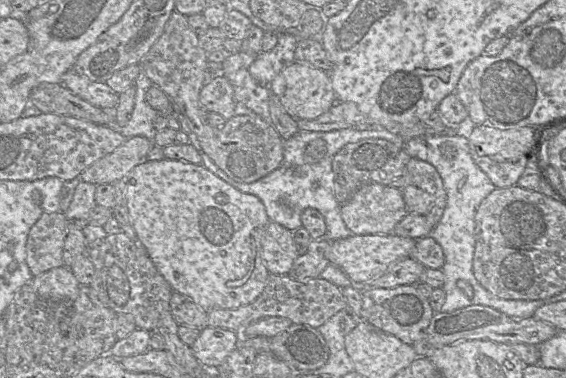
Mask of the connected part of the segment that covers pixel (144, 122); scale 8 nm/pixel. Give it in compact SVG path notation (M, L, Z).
M141 70L134 85L136 87L134 108L128 123L125 126L120 126L113 119L106 126L122 134L126 139L143 136L153 142L157 133L154 122L161 115L146 101L146 92L153 85L153 82Z

